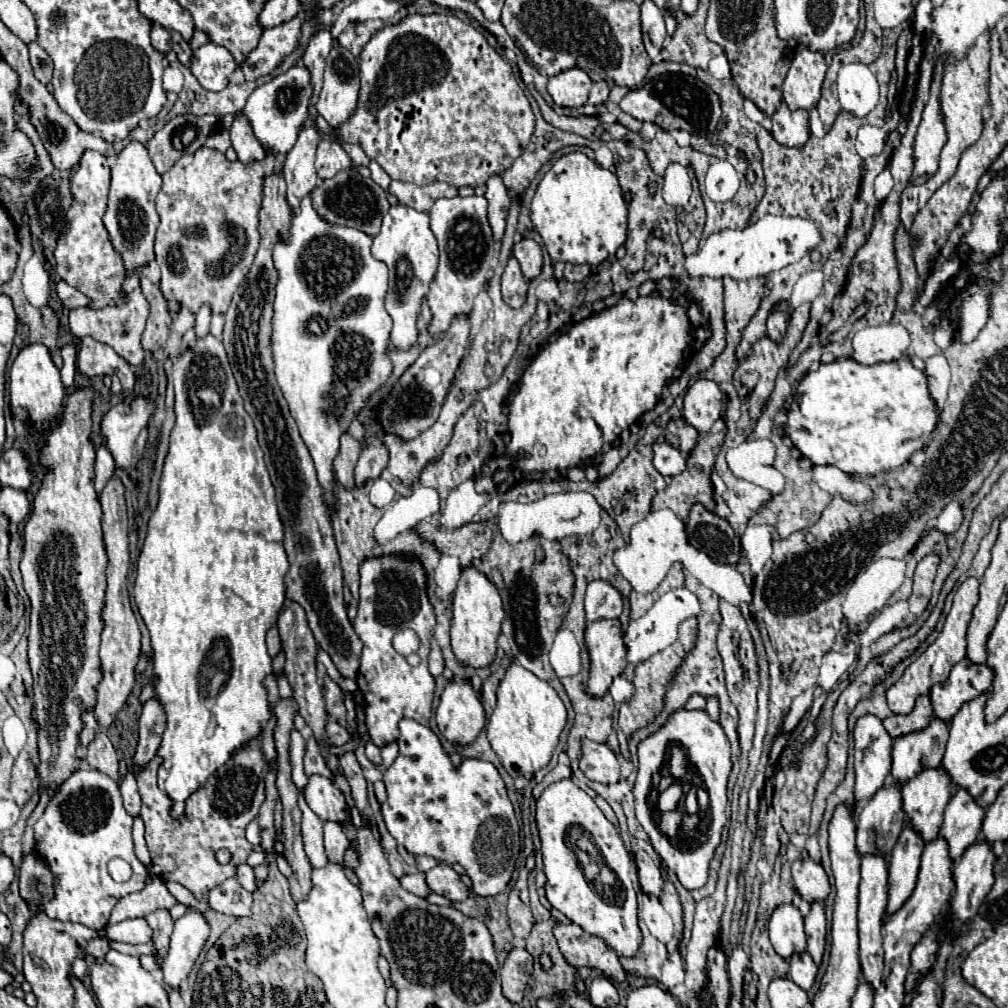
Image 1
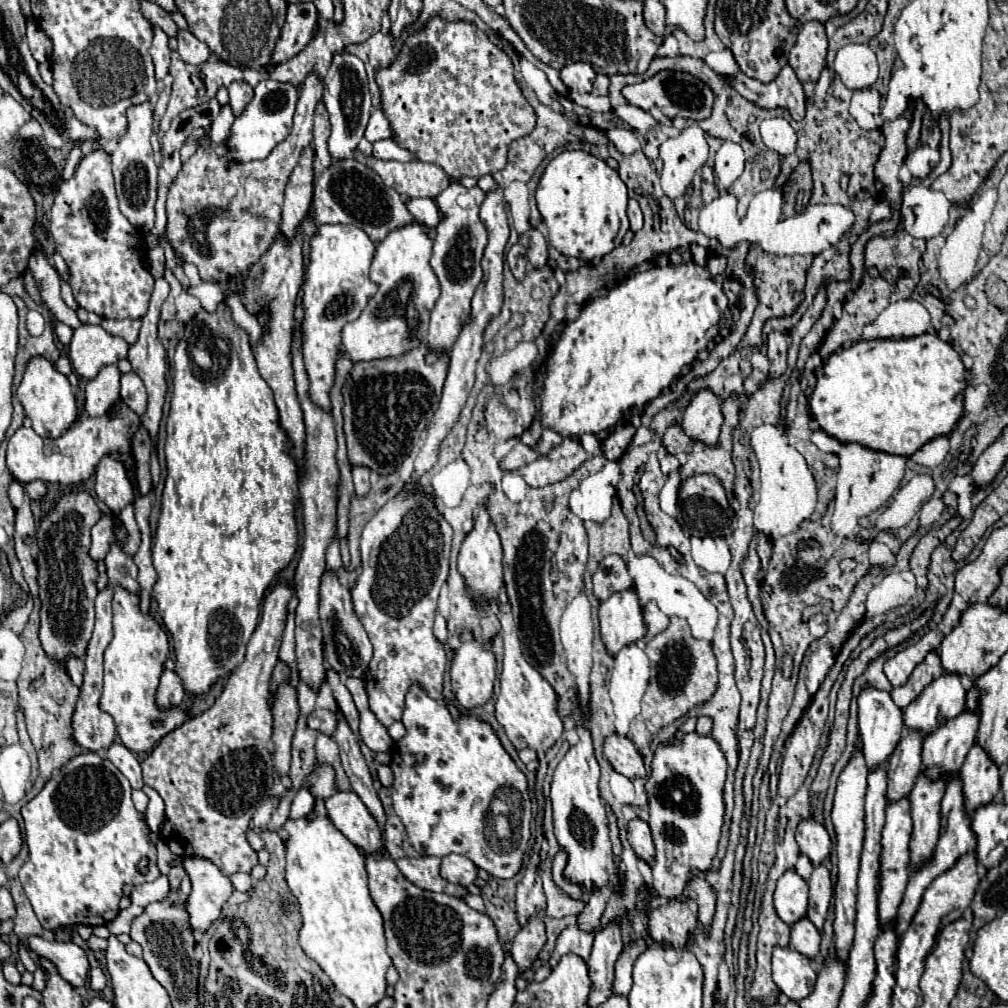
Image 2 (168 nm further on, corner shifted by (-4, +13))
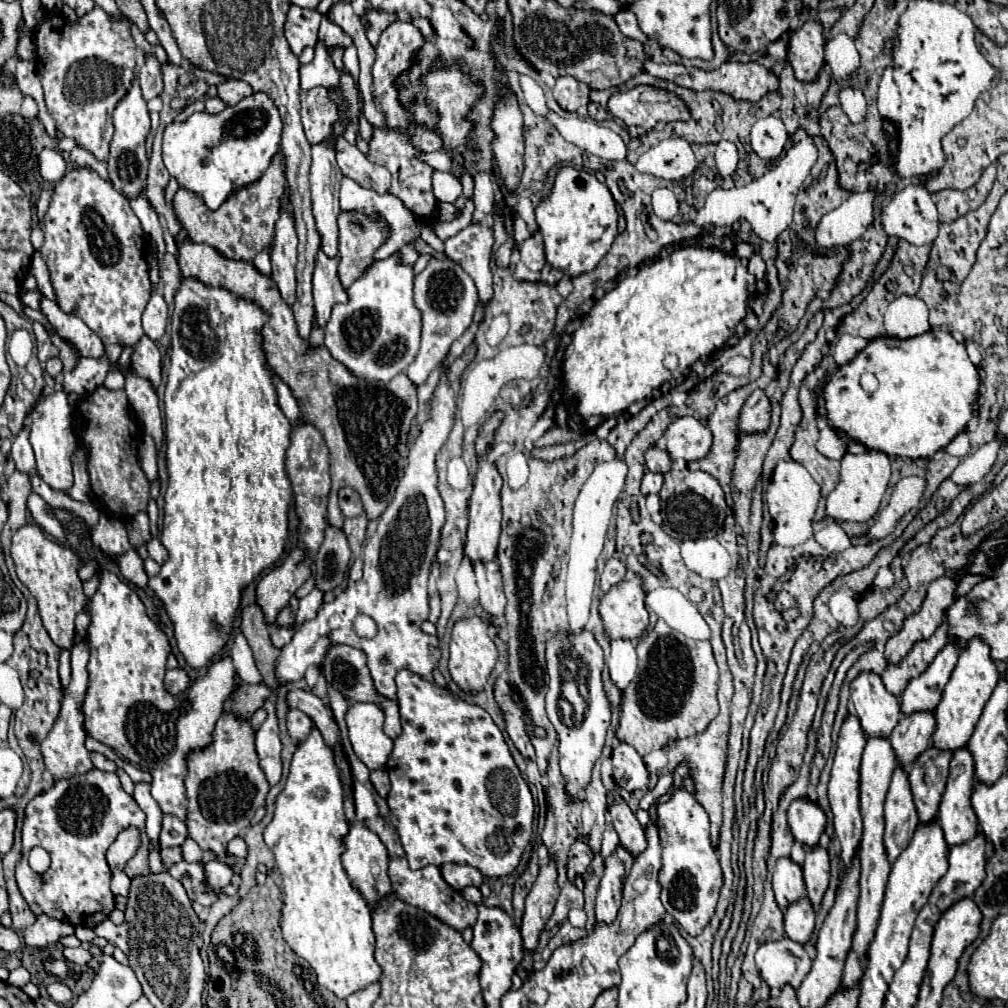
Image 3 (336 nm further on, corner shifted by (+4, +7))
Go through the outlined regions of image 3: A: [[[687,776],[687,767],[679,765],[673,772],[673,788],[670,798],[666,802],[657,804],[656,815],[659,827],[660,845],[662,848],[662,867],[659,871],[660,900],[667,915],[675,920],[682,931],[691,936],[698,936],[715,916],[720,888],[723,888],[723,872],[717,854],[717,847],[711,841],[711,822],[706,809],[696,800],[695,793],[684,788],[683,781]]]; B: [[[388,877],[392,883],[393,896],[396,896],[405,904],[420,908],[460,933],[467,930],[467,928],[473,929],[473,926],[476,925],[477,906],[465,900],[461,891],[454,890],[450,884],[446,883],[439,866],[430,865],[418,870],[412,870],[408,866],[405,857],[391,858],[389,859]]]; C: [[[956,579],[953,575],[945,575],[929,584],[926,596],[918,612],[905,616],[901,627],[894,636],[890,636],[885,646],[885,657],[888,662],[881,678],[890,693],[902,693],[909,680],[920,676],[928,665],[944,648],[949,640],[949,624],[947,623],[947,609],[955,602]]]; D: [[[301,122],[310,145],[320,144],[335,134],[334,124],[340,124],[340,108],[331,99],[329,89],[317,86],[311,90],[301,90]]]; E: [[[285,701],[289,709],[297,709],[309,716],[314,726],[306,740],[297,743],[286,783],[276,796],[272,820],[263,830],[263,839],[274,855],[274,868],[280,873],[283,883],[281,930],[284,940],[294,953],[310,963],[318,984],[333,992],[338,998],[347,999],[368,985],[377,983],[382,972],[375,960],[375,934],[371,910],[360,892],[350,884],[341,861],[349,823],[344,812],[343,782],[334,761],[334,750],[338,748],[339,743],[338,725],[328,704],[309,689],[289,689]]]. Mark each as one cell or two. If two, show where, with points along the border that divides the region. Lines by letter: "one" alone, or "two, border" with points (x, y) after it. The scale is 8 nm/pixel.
A: one
B: one
C: two, border (946, 612), (942, 615), (936, 629), (927, 638), (919, 639), (899, 660), (888, 663)
D: one
E: two, border (314, 726), (323, 738), (333, 750)

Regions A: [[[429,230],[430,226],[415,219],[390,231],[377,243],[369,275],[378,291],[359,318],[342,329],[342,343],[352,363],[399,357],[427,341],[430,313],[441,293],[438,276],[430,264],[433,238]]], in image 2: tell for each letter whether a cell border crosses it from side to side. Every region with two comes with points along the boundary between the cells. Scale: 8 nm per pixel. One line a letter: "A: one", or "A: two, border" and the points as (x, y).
A: one

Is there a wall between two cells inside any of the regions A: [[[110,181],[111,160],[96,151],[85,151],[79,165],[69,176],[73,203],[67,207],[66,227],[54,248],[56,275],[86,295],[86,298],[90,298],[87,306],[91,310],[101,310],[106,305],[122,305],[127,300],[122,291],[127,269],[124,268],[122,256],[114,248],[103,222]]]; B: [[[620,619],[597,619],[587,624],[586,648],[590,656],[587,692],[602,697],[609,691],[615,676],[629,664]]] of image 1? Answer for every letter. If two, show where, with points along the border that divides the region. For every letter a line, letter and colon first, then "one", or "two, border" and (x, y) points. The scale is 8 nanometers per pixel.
A: one
B: one

